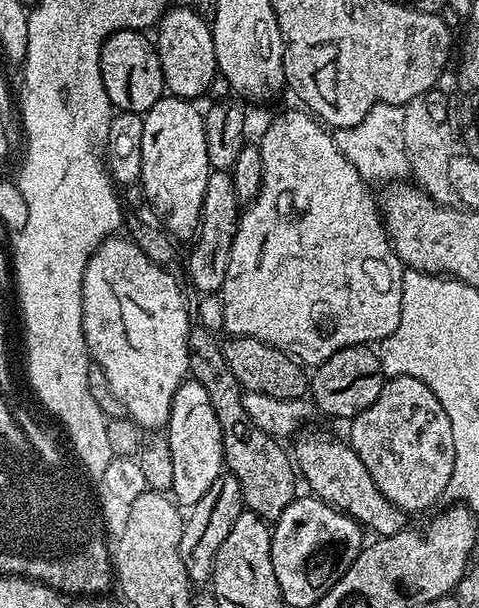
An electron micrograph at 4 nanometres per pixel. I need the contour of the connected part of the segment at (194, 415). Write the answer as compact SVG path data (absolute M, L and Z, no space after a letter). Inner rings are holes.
M187 380L176 388L166 439L172 452L172 497L179 507L193 508L200 496L204 496L204 492L208 492L208 488L212 488L212 484L216 484L218 477L224 473L226 460L220 420L216 420L216 411L204 384Z

